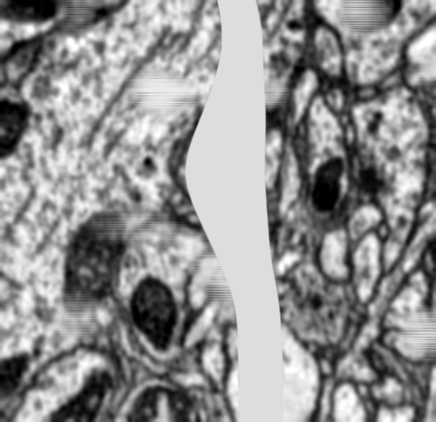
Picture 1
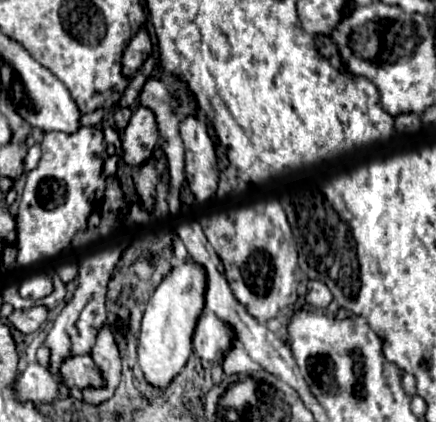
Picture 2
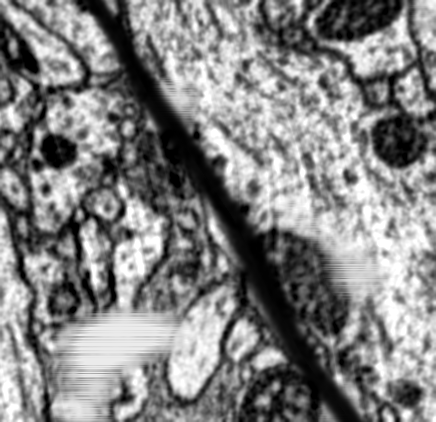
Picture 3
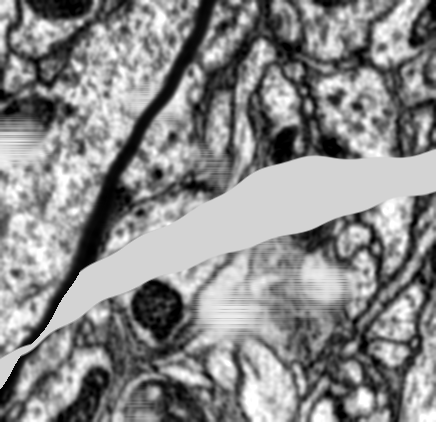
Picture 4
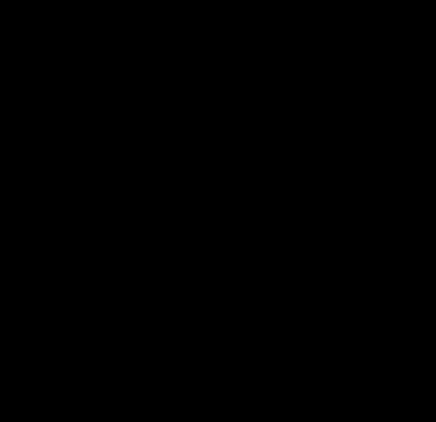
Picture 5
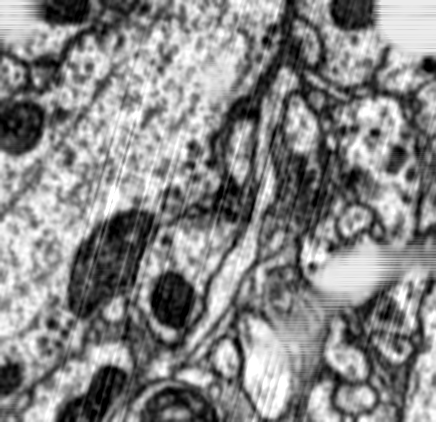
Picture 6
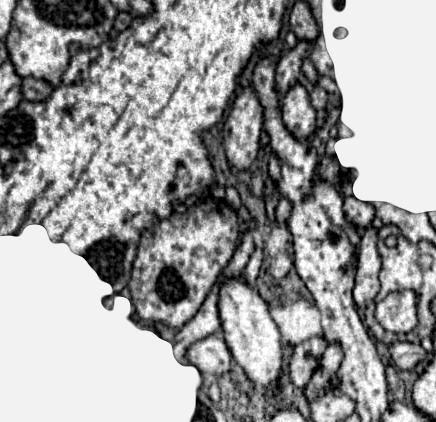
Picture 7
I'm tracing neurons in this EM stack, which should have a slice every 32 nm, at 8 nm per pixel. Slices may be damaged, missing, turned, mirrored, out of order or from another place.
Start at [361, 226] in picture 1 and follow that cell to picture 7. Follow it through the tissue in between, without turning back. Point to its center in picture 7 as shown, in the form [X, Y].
[361, 213]

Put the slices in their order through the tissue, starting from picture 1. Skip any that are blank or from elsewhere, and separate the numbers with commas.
1, 4, 6, 3, 2, 7

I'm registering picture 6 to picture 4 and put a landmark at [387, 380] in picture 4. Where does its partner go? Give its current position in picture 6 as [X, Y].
[389, 378]

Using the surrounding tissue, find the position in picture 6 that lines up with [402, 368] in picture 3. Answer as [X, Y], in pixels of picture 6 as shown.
[13, 355]

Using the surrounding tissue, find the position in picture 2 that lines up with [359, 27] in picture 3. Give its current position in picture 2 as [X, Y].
[388, 56]

